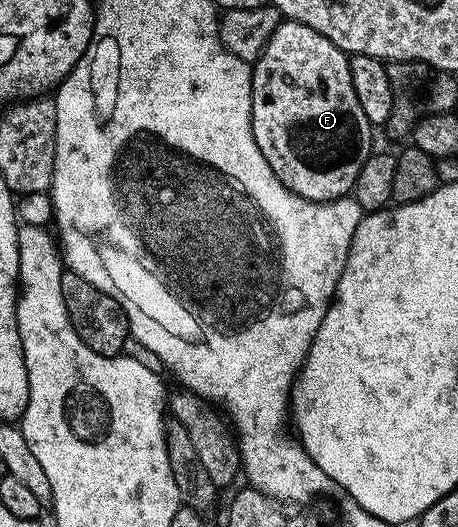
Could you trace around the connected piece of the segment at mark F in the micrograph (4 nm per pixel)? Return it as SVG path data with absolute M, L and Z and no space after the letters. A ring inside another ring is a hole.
M295 20L279 24L258 59L252 64L252 134L260 154L268 158L268 166L300 198L327 204L330 200L349 197L354 191L356 174L369 158L372 126L360 110L356 90L352 90L352 74L347 53L328 42L324 34L316 34Z

